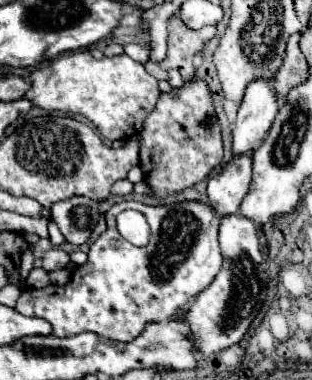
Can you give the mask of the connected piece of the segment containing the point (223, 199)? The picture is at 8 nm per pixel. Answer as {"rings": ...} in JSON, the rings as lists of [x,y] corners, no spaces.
{"rings":[[[234,155],[208,179],[208,201],[218,215],[238,213],[252,179],[252,155]]]}

